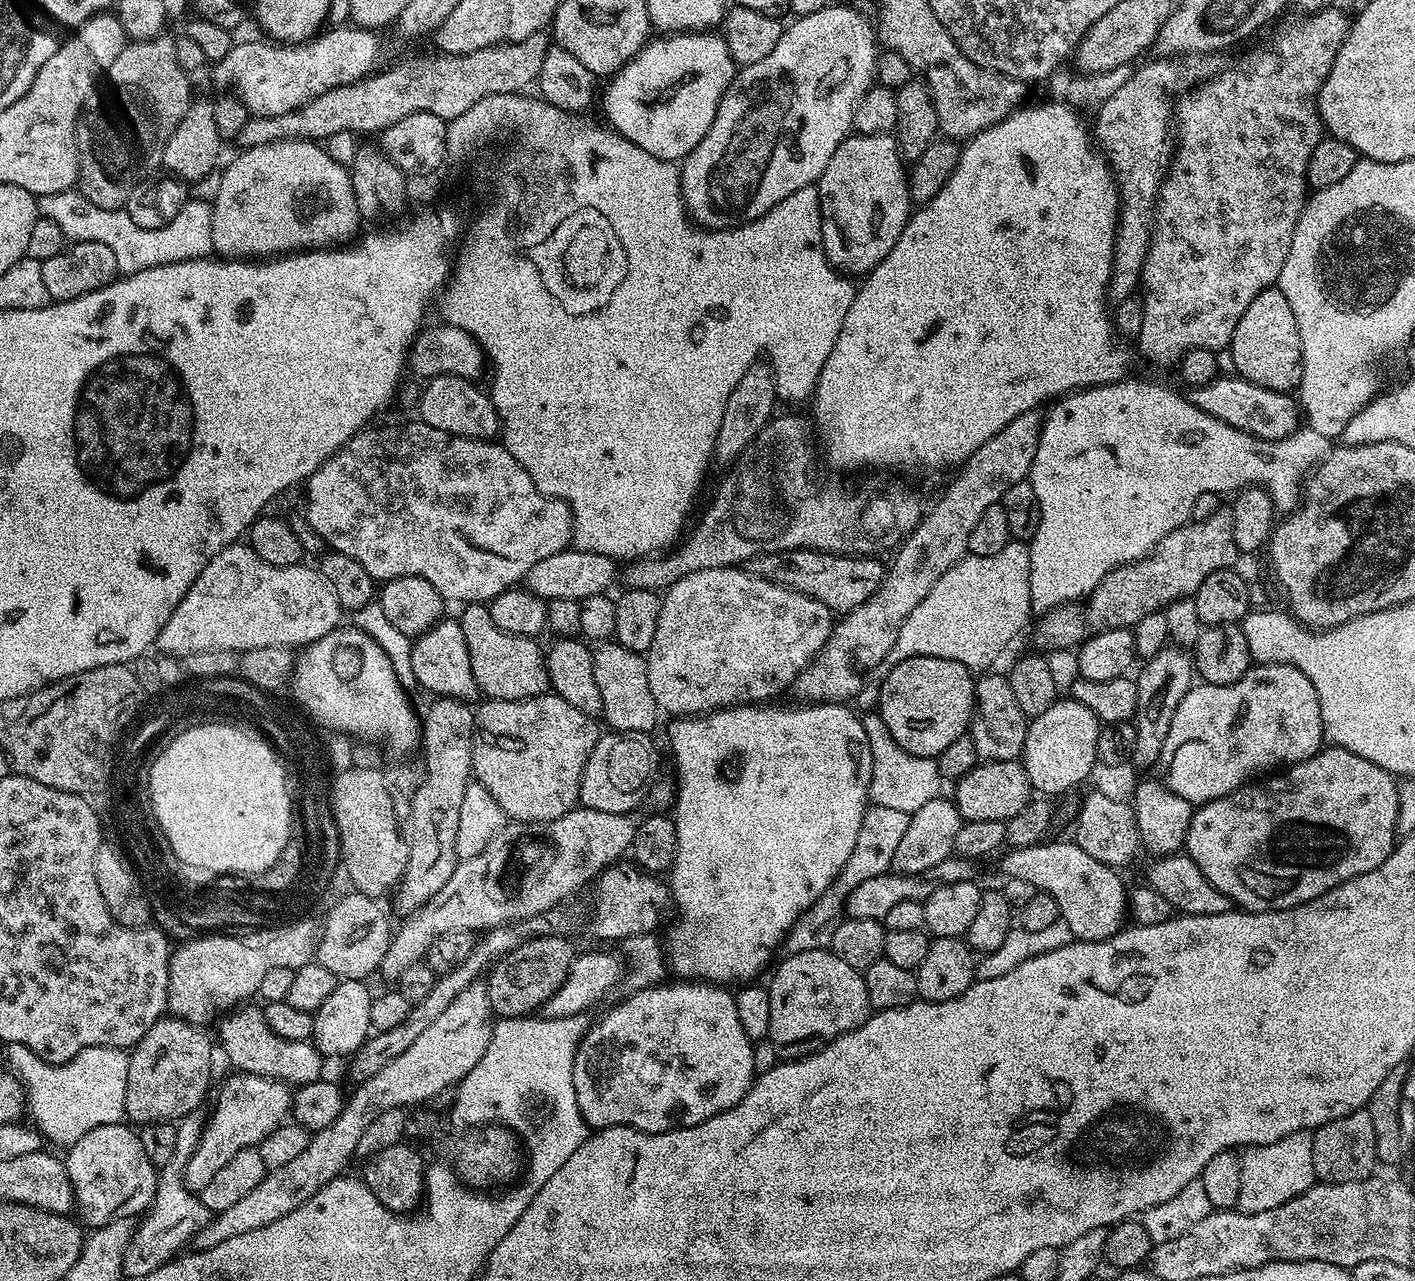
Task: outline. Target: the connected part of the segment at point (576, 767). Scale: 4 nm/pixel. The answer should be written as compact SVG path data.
M555 694L531 696L529 700L485 699L483 703L475 709L472 771L478 783L490 790L494 802L502 806L505 817L522 823L546 823L577 807L582 770L586 770L586 762L602 735L601 729L596 729L597 721Z

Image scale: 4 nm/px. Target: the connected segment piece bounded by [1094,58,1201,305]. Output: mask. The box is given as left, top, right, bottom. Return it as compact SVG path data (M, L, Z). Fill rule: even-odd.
M1176 58L1155 59L1149 64L1141 63L1141 68L1137 67L1131 78L1118 86L1118 90L1114 90L1114 94L1110 94L1110 98L1106 98L1106 102L1102 102L1094 114L1094 140L1099 151L1104 153L1104 159L1116 177L1116 188L1120 192L1120 220L1116 224L1112 273L1108 283L1108 298L1113 305L1122 303L1141 287L1146 254L1154 231L1156 198L1160 194L1160 183L1164 181L1164 173L1168 171L1174 151L1174 97L1185 86L1195 85L1201 79L1200 68L1196 64L1184 64L1188 62Z

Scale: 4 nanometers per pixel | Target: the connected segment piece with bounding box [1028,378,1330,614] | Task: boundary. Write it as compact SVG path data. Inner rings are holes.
M1132 379L1115 380L1113 384L1100 384L1096 388L1073 391L1071 394L1057 399L1047 409L1047 411L1049 410L1048 416L1046 412L1043 417L1038 438L1038 450L1034 453L1034 462L1030 473L1030 483L1034 486L1034 494L1038 498L1038 510L1040 511L1038 530L1028 544L1033 613L1043 614L1060 607L1061 604L1083 601L1103 582L1106 574L1110 574L1121 564L1135 564L1136 561L1153 552L1158 546L1158 542L1162 542L1162 538L1166 538L1166 534L1170 534L1175 528L1181 528L1182 525L1192 520L1191 507L1194 506L1194 500L1198 494L1202 494L1203 491L1232 494L1237 490L1259 486L1265 488L1270 494L1277 513L1291 512L1302 499L1302 485L1308 473L1330 451L1330 440L1307 426L1297 428L1286 438L1264 440L1261 436L1250 436L1246 432L1240 432L1234 426L1206 414L1201 408L1194 406L1187 395L1179 396L1178 393L1162 384L1151 384L1148 380L1136 381Z

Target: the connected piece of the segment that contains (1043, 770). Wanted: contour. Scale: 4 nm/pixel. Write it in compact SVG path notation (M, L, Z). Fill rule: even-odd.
M1057 698L1042 714L1031 717L1026 730L1022 763L1033 789L1048 798L1076 788L1097 767L1096 751L1102 721L1082 702L1071 698Z

